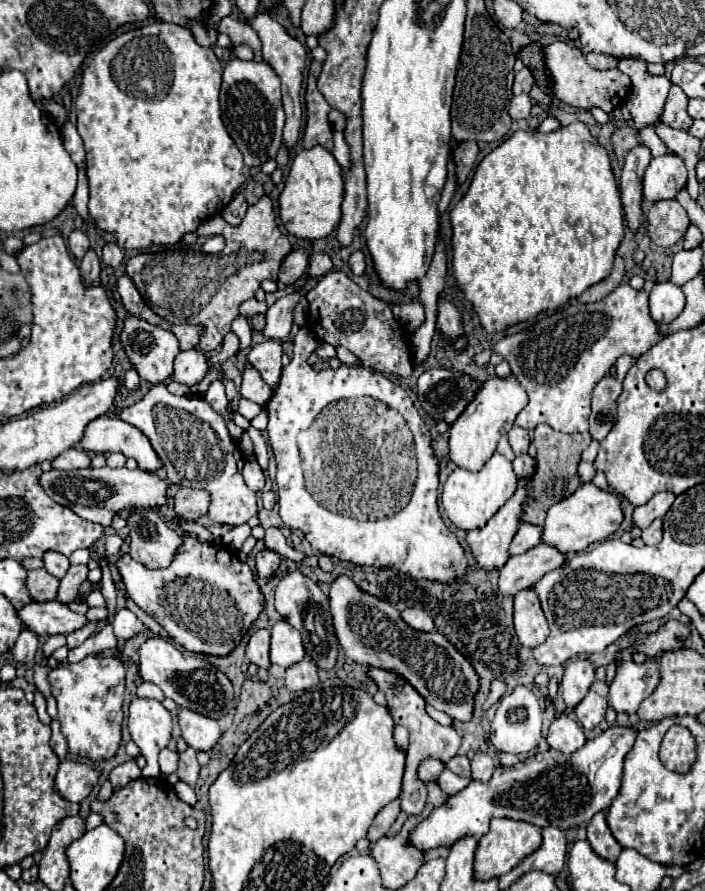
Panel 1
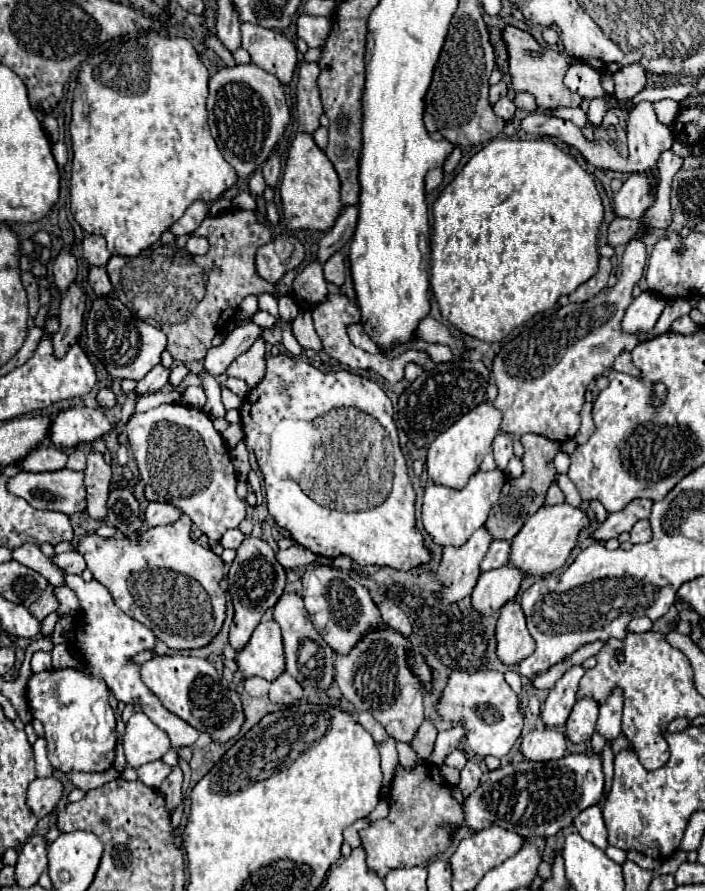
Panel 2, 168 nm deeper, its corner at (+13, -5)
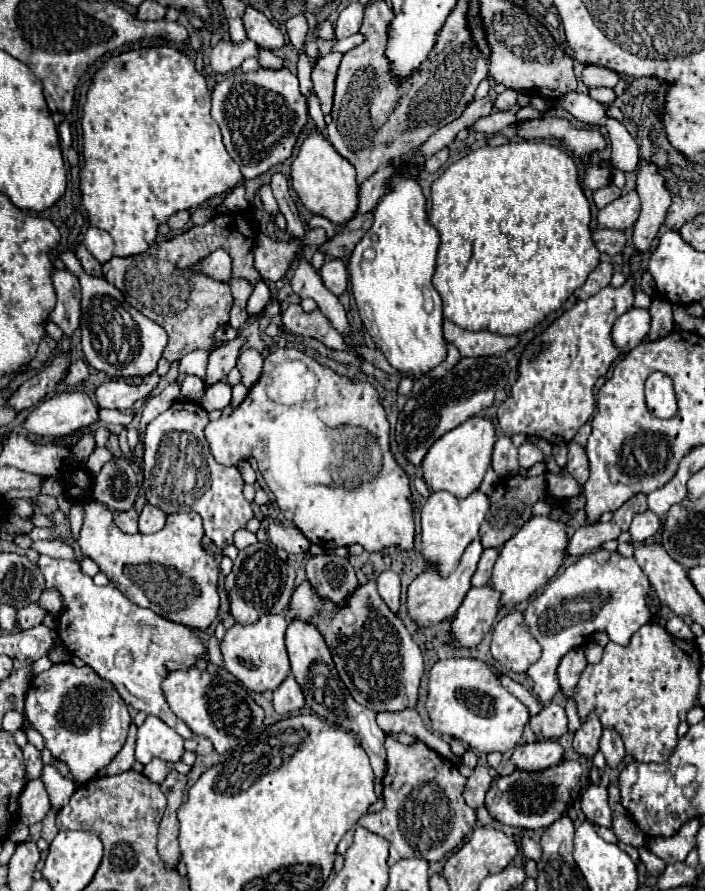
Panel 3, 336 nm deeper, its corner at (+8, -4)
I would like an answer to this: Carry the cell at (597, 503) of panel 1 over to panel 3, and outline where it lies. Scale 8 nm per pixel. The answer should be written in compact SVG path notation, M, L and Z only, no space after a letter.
M533 516L527 524L499 548L499 558L493 566L489 586L501 594L501 606L513 608L519 602L527 600L539 588L543 588L557 568L563 564L567 552L567 534L563 522L555 522L547 516Z

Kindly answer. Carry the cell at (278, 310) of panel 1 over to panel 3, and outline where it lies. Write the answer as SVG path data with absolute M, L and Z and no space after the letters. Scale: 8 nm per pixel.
M235 338L235 340L231 340L231 342L227 342L221 348L211 352L209 364L207 364L207 374L205 374L207 386L221 382L229 374L229 370L237 364L239 348L243 346L243 342L245 342L243 338Z

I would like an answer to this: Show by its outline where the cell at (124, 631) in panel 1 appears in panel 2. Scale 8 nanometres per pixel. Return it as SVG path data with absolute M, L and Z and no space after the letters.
M68 573L64 575L64 579L66 579L66 585L78 595L82 605L82 619L76 623L74 633L70 635L70 643L72 647L76 645L78 655L86 659L86 663L90 665L90 671L106 681L108 689L118 701L142 705L142 711L152 719L152 723L158 725L170 737L172 747L192 747L194 741L200 737L200 731L188 725L186 721L182 721L180 717L176 717L174 713L170 713L160 703L160 699L142 683L140 671L138 671L140 667L134 663L128 663L132 655L154 647L156 643L154 633L142 623L138 623L136 619L132 619L130 615L126 615L122 609L118 609L110 591L96 579L86 583L80 575L68 575Z

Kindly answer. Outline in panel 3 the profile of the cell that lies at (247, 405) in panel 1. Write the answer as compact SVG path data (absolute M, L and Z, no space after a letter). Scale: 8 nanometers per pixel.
M217 382L209 386L201 398L201 406L211 412L211 410L223 410L231 402L231 386L227 382Z

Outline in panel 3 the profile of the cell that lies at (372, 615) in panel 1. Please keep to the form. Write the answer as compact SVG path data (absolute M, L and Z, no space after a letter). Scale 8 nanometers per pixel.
M317 554L307 560L307 580L325 598L343 606L351 590L355 590L357 576L349 558L335 554Z

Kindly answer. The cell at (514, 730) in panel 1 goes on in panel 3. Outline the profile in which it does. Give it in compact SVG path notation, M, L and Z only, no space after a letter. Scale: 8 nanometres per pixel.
M477 658L437 660L429 672L425 708L435 732L457 738L485 754L515 748L529 722L529 710L509 694L489 666Z

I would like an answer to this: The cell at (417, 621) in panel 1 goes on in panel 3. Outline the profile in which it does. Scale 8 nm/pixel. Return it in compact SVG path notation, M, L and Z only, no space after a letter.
M385 570L377 576L377 586L379 586L379 596L385 600L385 604L397 612L399 610L399 576L393 570Z

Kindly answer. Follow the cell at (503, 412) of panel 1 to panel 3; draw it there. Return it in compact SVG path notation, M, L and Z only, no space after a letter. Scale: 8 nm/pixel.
M481 416L469 418L459 428L453 428L451 432L441 436L427 450L427 454L421 462L425 484L433 492L447 490L457 498L467 498L483 482L483 476L485 476L485 472L491 464L493 444L495 444L495 426L493 426L493 422L487 420L487 418L481 418Z

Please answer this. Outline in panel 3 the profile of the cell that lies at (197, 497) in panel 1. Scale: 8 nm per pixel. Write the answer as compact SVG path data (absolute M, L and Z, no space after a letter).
M145 504L141 514L139 514L139 532L143 534L153 534L159 532L165 526L165 518L167 514L151 504Z

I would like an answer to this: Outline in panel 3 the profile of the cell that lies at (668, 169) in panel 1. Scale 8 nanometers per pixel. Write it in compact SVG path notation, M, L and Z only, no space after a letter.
M629 192L625 196L619 196L615 202L607 204L603 210L597 214L597 224L599 228L609 228L609 230L627 230L635 224L639 218L639 196L637 192Z

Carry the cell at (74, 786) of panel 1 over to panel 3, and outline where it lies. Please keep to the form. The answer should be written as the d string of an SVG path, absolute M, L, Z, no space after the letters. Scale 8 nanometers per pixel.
M31 780L27 782L27 788L19 794L19 820L23 824L31 826L45 818L45 814L51 810L47 790L43 786L43 780Z

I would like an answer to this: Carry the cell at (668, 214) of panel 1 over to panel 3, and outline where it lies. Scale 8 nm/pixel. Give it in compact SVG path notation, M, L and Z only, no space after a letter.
M597 228L597 230L591 232L591 238L593 238L597 250L607 252L609 256L619 254L625 246L625 232L621 232L621 230L601 230L601 228Z

